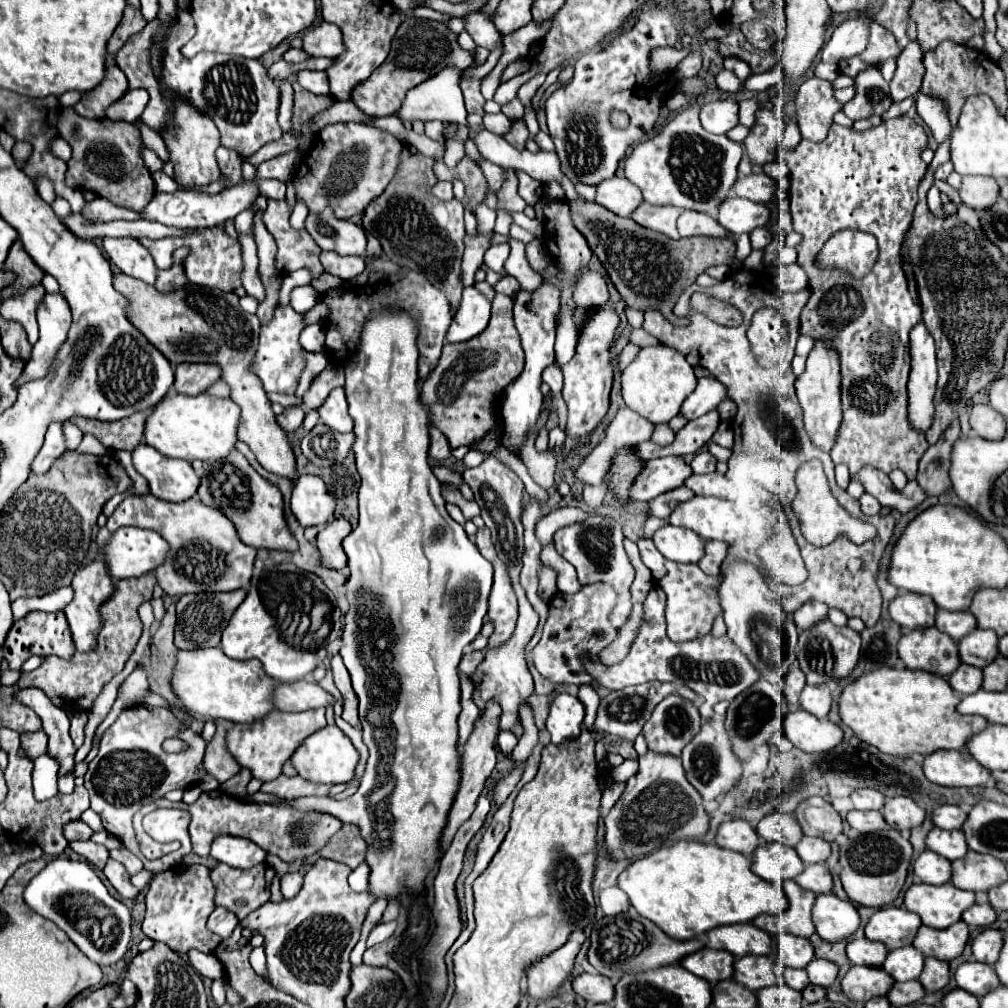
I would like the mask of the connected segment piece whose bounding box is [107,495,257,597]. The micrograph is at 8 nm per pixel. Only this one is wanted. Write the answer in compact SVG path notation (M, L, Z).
M153 495L127 497L107 521L107 529L111 533L121 527L153 529L169 541L171 551L167 553L167 561L155 569L157 581L167 595L177 597L203 591L235 591L239 587L247 587L251 581L257 549L243 545L231 521L227 521L219 509L203 505L197 495L183 503L167 503Z

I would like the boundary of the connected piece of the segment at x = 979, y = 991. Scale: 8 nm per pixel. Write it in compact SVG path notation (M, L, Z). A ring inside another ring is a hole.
M967 961L963 963L957 973L955 973L955 981L961 989L969 991L975 997L983 997L987 995L991 989L999 987L1001 981L993 969L993 965L987 963L979 963L979 961Z

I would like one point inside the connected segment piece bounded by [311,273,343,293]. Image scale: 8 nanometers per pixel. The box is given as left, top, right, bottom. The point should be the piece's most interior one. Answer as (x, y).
(325, 280)

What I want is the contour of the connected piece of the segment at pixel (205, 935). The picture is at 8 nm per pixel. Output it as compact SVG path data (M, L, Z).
M185 865L157 873L147 889L147 911L143 919L143 933L153 939L169 945L175 953L187 953L189 949L199 949L203 953L213 953L221 937L207 929L207 919L215 909L213 903L215 887L205 865Z

